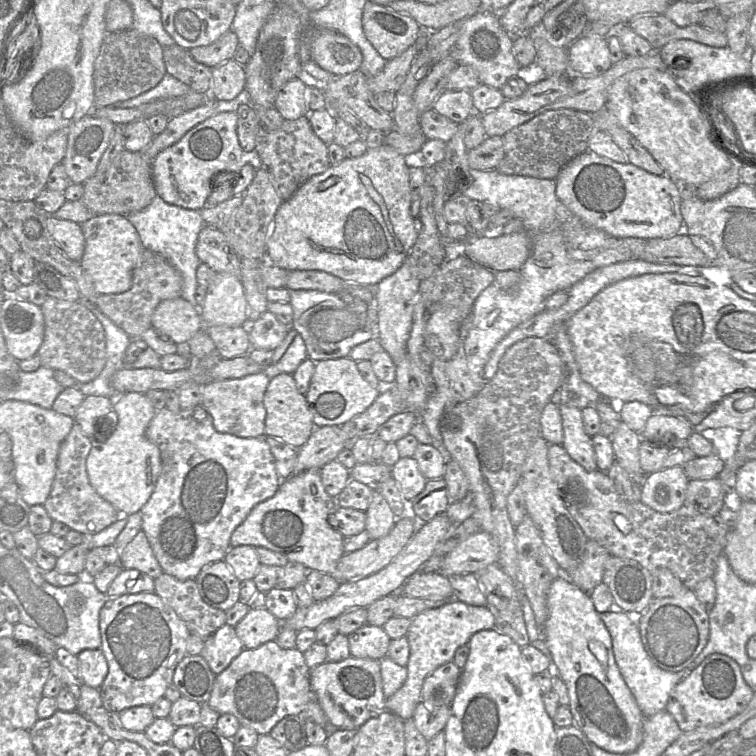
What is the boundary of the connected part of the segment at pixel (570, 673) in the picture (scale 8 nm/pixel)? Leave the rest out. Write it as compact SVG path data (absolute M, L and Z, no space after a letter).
M562 574L550 585L547 610L544 642L550 651L552 662L556 665L568 689L569 709L573 716L573 724L584 733L588 741L607 752L616 754L634 752L643 739L645 717L619 671L613 654L610 633L600 614L595 610L589 593L577 587Z

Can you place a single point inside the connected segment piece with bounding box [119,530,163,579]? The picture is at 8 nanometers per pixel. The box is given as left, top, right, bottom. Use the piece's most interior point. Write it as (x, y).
(137, 554)

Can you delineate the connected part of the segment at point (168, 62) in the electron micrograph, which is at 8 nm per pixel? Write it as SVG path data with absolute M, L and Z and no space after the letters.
M178 45L163 49L166 73L188 85L191 90L211 94L212 69L196 62L189 51Z

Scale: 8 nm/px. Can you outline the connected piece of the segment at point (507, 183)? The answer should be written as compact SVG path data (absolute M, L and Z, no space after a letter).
M471 169L470 174L473 182L465 190L464 196L471 200L490 202L501 209L509 210L514 218L523 222L524 231L531 239L530 255L519 270L521 274L519 282L509 289L502 289L494 281L476 298L473 309L468 315L469 329L464 339L465 355L469 369L478 375L483 375L484 366L498 342L512 329L542 312L545 309L545 301L552 294L558 291L568 291L576 282L598 268L619 262L639 260L643 252L640 250L640 245L647 240L618 238L586 225L559 201L556 196L555 180L505 175L497 169L484 171Z

